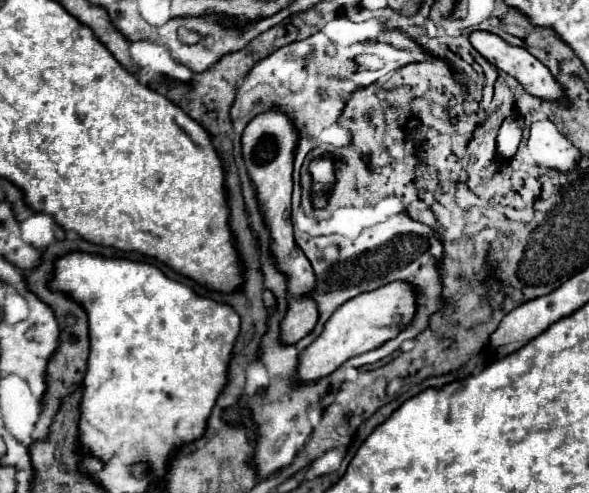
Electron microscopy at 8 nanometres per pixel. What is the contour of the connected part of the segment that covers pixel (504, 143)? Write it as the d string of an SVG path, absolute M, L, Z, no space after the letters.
M512 108L512 114L508 118L502 120L500 128L498 128L498 136L496 136L496 166L502 168L506 162L510 162L520 146L520 140L524 136L524 128L526 122L522 118L522 114L518 112L518 108Z

